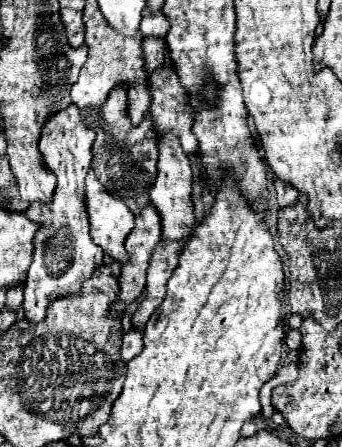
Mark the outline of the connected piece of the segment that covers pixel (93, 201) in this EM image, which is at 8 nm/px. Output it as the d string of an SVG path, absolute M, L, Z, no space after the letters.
M93 171L91 175L87 175L85 183L87 183L85 201L91 223L91 237L113 261L125 263L127 251L123 247L123 239L133 229L135 215L123 201L111 197L103 189Z

